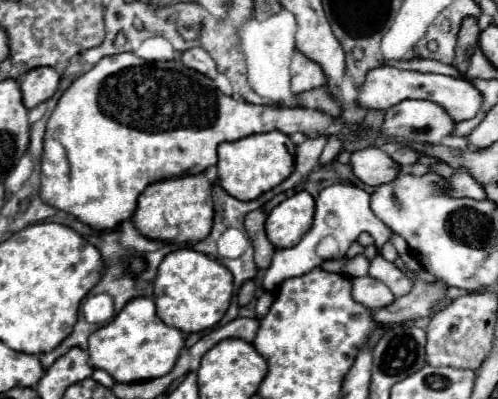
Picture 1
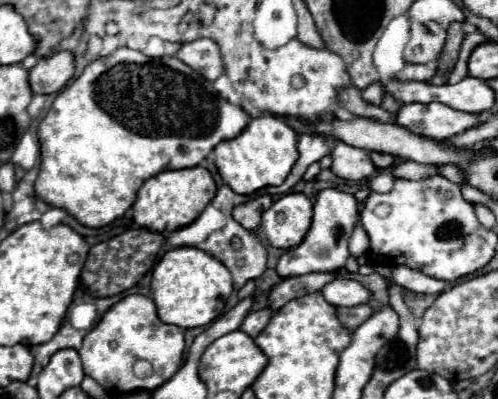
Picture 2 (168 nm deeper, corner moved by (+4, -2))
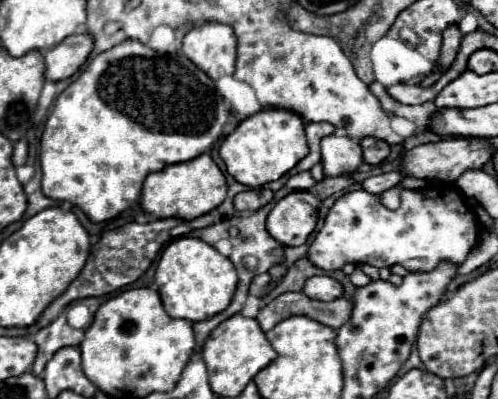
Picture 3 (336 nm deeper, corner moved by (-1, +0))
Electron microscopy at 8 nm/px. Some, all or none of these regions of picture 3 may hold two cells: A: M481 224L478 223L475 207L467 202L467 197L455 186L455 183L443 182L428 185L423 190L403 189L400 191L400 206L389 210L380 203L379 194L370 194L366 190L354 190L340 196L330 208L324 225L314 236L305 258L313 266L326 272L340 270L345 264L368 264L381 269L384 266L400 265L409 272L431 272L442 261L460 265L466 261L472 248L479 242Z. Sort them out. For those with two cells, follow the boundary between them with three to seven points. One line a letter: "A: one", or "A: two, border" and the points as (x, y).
A: one

